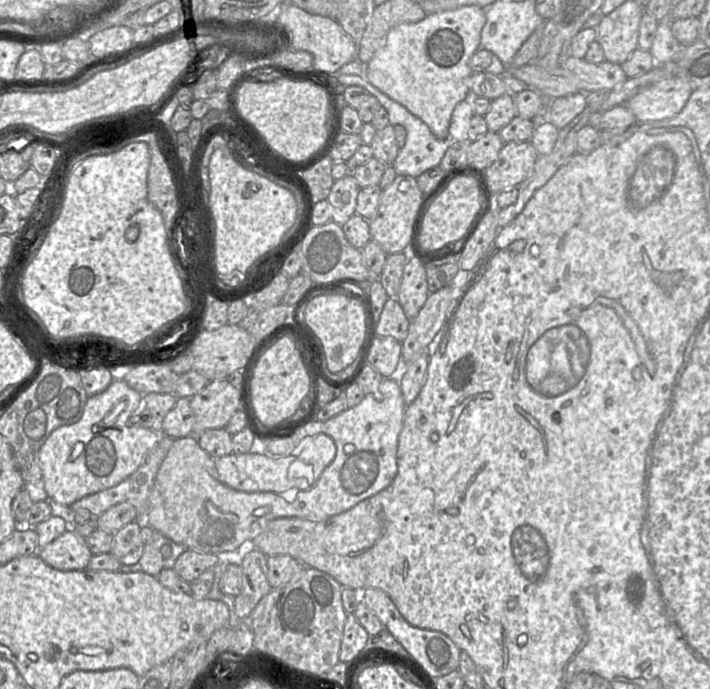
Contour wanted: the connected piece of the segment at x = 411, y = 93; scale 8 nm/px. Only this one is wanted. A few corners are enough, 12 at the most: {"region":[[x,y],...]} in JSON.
{"region":[[484,9],[399,24],[365,77],[444,139]]}

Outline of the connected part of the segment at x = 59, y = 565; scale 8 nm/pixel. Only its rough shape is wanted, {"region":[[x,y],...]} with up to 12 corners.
{"region":[[67,529],[36,553],[60,571],[87,569],[85,537]]}

